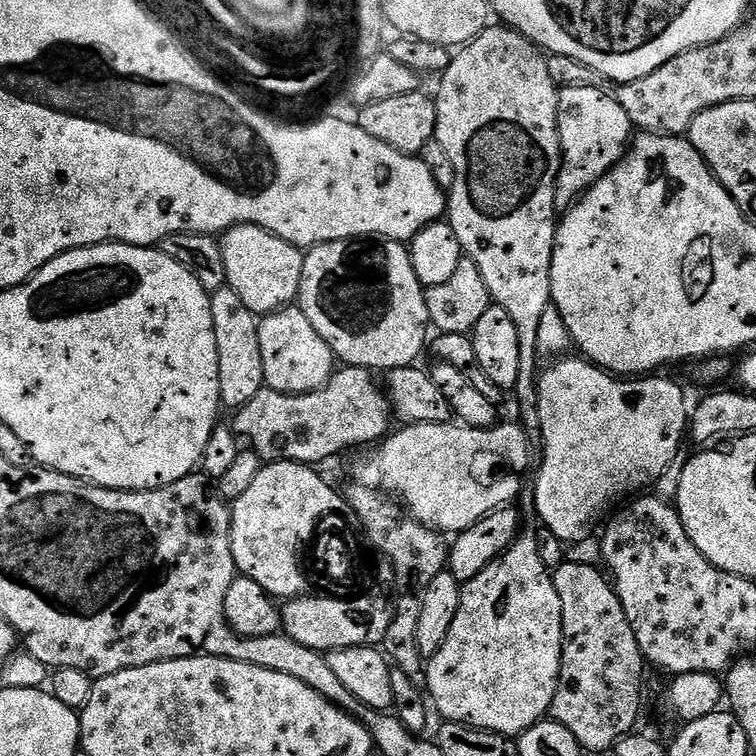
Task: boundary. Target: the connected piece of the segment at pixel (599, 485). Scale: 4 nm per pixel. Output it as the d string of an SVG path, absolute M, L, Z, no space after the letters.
M587 358L568 359L549 363L552 365L538 376L538 435L544 443L544 461L536 476L536 512L543 527L571 546L593 539L596 523L598 528L616 499L627 501L663 478L668 467L681 455L680 443L684 436L686 440L690 428L690 403L683 390L664 374L621 378L605 372Z

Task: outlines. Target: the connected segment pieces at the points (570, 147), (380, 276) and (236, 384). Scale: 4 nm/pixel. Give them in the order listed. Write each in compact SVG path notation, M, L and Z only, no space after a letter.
M587 82L559 89L556 125L562 161L556 183L556 203L571 206L623 158L633 139L634 125L611 91L603 92Z
M361 238L315 244L304 252L302 282L298 297L300 311L310 318L310 326L330 346L337 361L369 370L406 368L417 363L429 343L430 321L426 289L414 274L411 251L399 240Z
M230 287L211 293L210 318L214 318L214 342L218 342L218 390L225 409L239 410L266 388L262 346L258 342L260 320Z

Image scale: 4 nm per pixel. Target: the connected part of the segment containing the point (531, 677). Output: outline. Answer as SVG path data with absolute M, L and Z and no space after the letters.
M521 534L516 537L516 542L505 550L499 560L495 560L490 566L486 566L486 570L482 570L482 574L478 574L478 578L463 581L460 590L460 605L458 606L458 614L454 618L454 626L450 626L450 634L446 638L446 642L442 642L438 654L431 657L426 664L428 674L426 692L435 711L437 708L444 715L443 719L453 724L468 724L471 728L485 728L487 732L497 732L513 738L519 737L520 733L549 715L560 681L562 642L564 641L563 625L562 598L558 598L558 590L554 590L552 572L542 562L542 554L538 554L536 537L532 534L529 536Z

